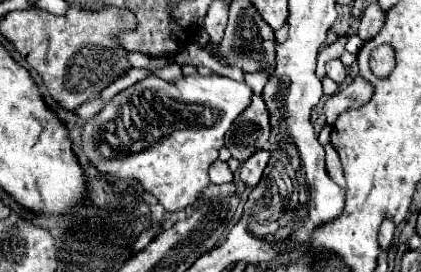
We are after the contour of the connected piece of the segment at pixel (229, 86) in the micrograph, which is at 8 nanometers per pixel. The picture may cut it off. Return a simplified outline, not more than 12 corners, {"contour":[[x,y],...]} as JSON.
{"contour":[[145,77],[83,125],[111,179],[199,199],[251,87]]}

